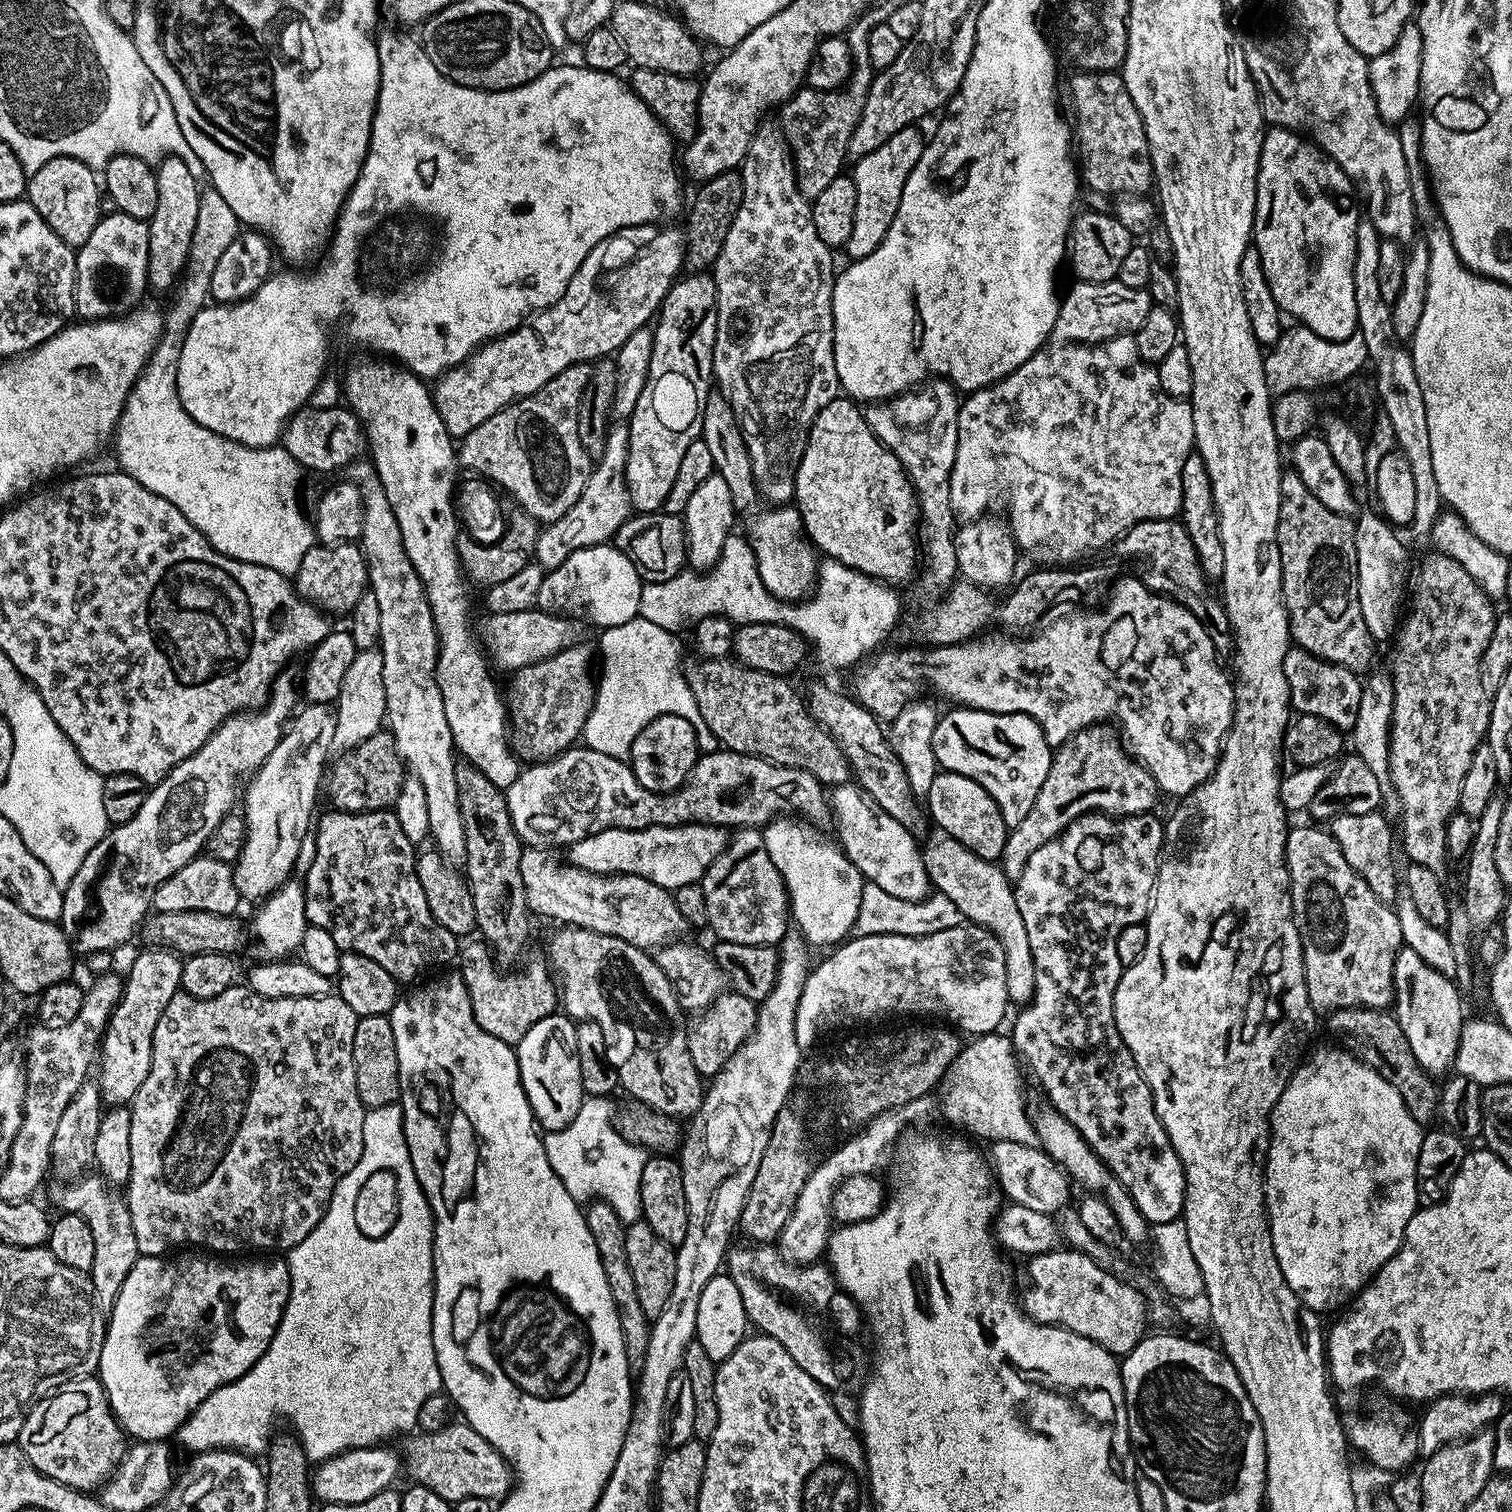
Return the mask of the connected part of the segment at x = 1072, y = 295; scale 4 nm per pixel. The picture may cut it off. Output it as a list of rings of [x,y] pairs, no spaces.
[[[1117,279],[1107,280],[1105,284],[1085,284],[1083,282],[1073,283],[1073,288],[1068,293],[1063,293],[1056,310],[1056,321],[1052,327],[1055,339],[1060,342],[1071,342],[1073,344],[1101,344],[1103,340],[1109,340],[1115,336],[1134,334],[1138,326],[1142,326],[1146,314],[1154,307],[1151,294],[1147,288],[1131,288],[1122,286]]]

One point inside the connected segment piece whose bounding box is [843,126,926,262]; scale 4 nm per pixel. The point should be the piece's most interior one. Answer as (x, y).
(880, 178)

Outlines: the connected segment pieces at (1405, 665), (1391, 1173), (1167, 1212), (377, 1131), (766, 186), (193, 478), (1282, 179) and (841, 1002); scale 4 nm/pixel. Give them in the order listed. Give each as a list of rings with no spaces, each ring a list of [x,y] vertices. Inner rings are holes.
[[[1432,550],[1432,553],[1421,562],[1420,573],[1416,576],[1416,589],[1413,592],[1411,589],[1410,598],[1411,594],[1412,609],[1409,610],[1408,617],[1406,615],[1403,617],[1402,623],[1394,636],[1396,649],[1392,652],[1392,669],[1390,669],[1392,685],[1394,686],[1394,710],[1392,711],[1392,729],[1388,735],[1388,745],[1390,746],[1388,777],[1392,780],[1396,797],[1400,799],[1398,819],[1400,819],[1400,828],[1404,831],[1402,846],[1408,856],[1407,859],[1411,863],[1426,866],[1428,870],[1433,871],[1440,877],[1445,877],[1448,870],[1448,850],[1446,848],[1448,844],[1448,823],[1451,822],[1452,815],[1457,815],[1460,807],[1462,781],[1466,779],[1466,770],[1470,770],[1470,758],[1474,758],[1474,750],[1478,750],[1478,746],[1485,743],[1488,734],[1492,702],[1489,689],[1486,687],[1484,672],[1480,669],[1480,663],[1484,657],[1486,646],[1490,642],[1490,634],[1494,634],[1498,612],[1497,609],[1492,609],[1494,607],[1493,601],[1480,587],[1478,581],[1472,578],[1454,558],[1450,558],[1446,553],[1439,550]]]
[[[1332,1047],[1336,1048],[1324,1048],[1312,1057],[1309,1055],[1296,1071],[1289,1075],[1286,1090],[1278,1098],[1276,1108],[1272,1112],[1272,1140],[1266,1146],[1264,1161],[1264,1207],[1266,1222],[1272,1231],[1272,1255],[1278,1258],[1278,1266],[1286,1278],[1288,1288],[1294,1290],[1294,1294],[1304,1307],[1311,1308],[1317,1314],[1332,1312],[1340,1307],[1343,1309],[1349,1301],[1360,1295],[1360,1291],[1375,1277],[1376,1271],[1402,1246],[1406,1226],[1410,1218],[1416,1214],[1418,1207],[1416,1167],[1422,1135],[1421,1121],[1415,1120],[1410,1110],[1406,1110],[1402,1094],[1398,1094],[1398,1090],[1394,1090],[1394,1086],[1390,1086],[1390,1082],[1382,1078],[1382,1074],[1363,1064],[1357,1056],[1343,1047]]]
[[[1080,814],[1076,820],[1070,822],[1068,826],[1066,826],[1064,832],[1060,832],[1057,836],[1048,842],[1044,846],[1038,846],[1038,850],[1034,850],[1034,854],[1030,854],[1030,858],[1026,862],[1026,866],[1022,870],[1022,874],[1019,876],[1016,881],[1014,881],[1014,891],[1016,893],[1016,901],[1018,902],[1018,914],[1022,914],[1022,922],[1026,922],[1026,938],[1030,938],[1030,954],[1034,956],[1034,982],[1036,983],[1036,989],[1034,990],[1034,994],[1032,995],[1032,1000],[1030,1003],[1023,1005],[1019,1009],[1020,1012],[1016,1016],[1016,1025],[1010,1029],[1010,1035],[1012,1038],[1012,1046],[1013,1049],[1022,1057],[1023,1063],[1027,1065],[1029,1064],[1032,1067],[1032,1072],[1034,1075],[1037,1076],[1038,1079],[1044,1083],[1044,1092],[1046,1095],[1049,1096],[1051,1107],[1055,1108],[1057,1112],[1060,1113],[1062,1116],[1066,1116],[1068,1120],[1080,1131],[1085,1141],[1087,1141],[1088,1145],[1096,1153],[1098,1154],[1098,1158],[1102,1158],[1102,1162],[1111,1170],[1112,1175],[1115,1176],[1116,1180],[1125,1190],[1130,1194],[1130,1198],[1134,1198],[1134,1202],[1138,1206],[1140,1212],[1148,1219],[1149,1225],[1155,1226],[1157,1224],[1165,1224],[1166,1222],[1174,1222],[1175,1220],[1181,1219],[1184,1214],[1184,1195],[1186,1194],[1186,1190],[1188,1187],[1186,1186],[1186,1178],[1184,1177],[1184,1164],[1178,1158],[1178,1154],[1174,1150],[1174,1146],[1170,1142],[1170,1138],[1166,1134],[1166,1130],[1162,1126],[1162,1122],[1158,1118],[1158,1114],[1156,1113],[1156,1107],[1154,1106],[1154,1102],[1152,1101],[1152,1091],[1150,1090],[1150,1086],[1146,1083],[1146,1081],[1142,1078],[1142,1074],[1138,1070],[1138,1066],[1134,1062],[1134,1058],[1130,1054],[1130,1050],[1127,1048],[1126,1045],[1122,1042],[1122,1038],[1120,1037],[1120,1031],[1118,1030],[1118,1026],[1114,1022],[1114,990],[1117,986],[1120,985],[1120,973],[1122,971],[1122,966],[1118,962],[1118,934],[1122,934],[1122,930],[1126,930],[1126,926],[1134,926],[1135,924],[1142,924],[1145,923],[1148,919],[1148,909],[1152,903],[1152,890],[1150,886],[1142,886],[1140,884],[1139,879],[1132,878],[1132,880],[1127,880],[1124,875],[1128,872],[1128,864],[1130,865],[1130,860],[1127,855],[1118,854],[1121,849],[1117,846],[1116,840],[1120,840],[1120,832],[1124,832],[1124,824],[1128,824],[1128,816],[1117,816],[1119,824],[1115,824],[1113,821],[1113,817],[1105,814],[1088,814],[1092,816],[1086,816],[1086,814]],[[1089,1104],[1092,1107],[1092,1116],[1087,1116],[1086,1113],[1080,1112],[1080,1108],[1084,1108]]]
[[[370,1108],[365,1111],[362,1122],[362,1158],[358,1158],[358,1162],[354,1162],[352,1169],[338,1182],[338,1186],[328,1203],[328,1209],[324,1211],[324,1217],[320,1219],[318,1226],[314,1226],[314,1230],[310,1230],[310,1234],[306,1234],[306,1238],[302,1238],[302,1242],[298,1242],[298,1246],[294,1246],[287,1253],[286,1259],[290,1270],[290,1294],[270,1346],[262,1354],[262,1358],[258,1358],[258,1362],[254,1362],[254,1366],[250,1370],[246,1370],[246,1374],[215,1388],[193,1410],[192,1415],[180,1427],[178,1440],[181,1440],[189,1448],[189,1453],[199,1454],[209,1450],[235,1450],[245,1454],[257,1454],[256,1452],[264,1454],[267,1453],[270,1437],[273,1435],[272,1427],[279,1420],[288,1420],[289,1426],[293,1428],[289,1429],[304,1447],[304,1453],[308,1456],[309,1461],[329,1460],[332,1456],[348,1452],[352,1448],[371,1448],[381,1442],[388,1442],[391,1436],[396,1436],[399,1432],[411,1433],[416,1428],[418,1409],[422,1407],[422,1402],[426,1402],[426,1398],[430,1398],[434,1393],[441,1391],[440,1371],[438,1370],[434,1338],[432,1337],[432,1303],[434,1302],[434,1286],[432,1284],[436,1280],[434,1278],[434,1262],[432,1261],[432,1243],[436,1233],[436,1221],[433,1220],[432,1209],[428,1207],[428,1200],[424,1197],[424,1185],[418,1182],[416,1168],[410,1164],[410,1150],[406,1146],[406,1138],[404,1137],[404,1117],[400,1114],[388,1117],[384,1117],[384,1115],[386,1112],[383,1108]],[[379,1172],[392,1172],[397,1177],[398,1206],[396,1207],[396,1216],[398,1218],[393,1219],[387,1225],[389,1228],[385,1236],[372,1237],[367,1236],[360,1229],[361,1221],[356,1214],[356,1203],[362,1186],[366,1186],[367,1180]]]
[[[761,123],[752,137],[748,153],[744,156],[742,165],[742,179],[744,181],[744,193],[741,205],[738,206],[737,214],[733,219],[729,232],[725,236],[725,242],[721,252],[717,256],[714,265],[716,277],[716,341],[714,342],[714,354],[712,355],[712,374],[718,391],[727,400],[734,410],[736,420],[740,423],[740,432],[744,435],[744,441],[750,454],[752,463],[752,477],[756,483],[757,493],[768,499],[767,503],[772,506],[784,506],[796,495],[796,468],[800,464],[802,454],[806,450],[808,432],[812,429],[814,418],[832,400],[841,395],[840,379],[838,370],[834,366],[834,318],[832,317],[832,286],[834,283],[834,272],[832,276],[833,249],[818,238],[818,230],[814,230],[812,221],[812,205],[809,197],[803,196],[799,186],[796,184],[796,170],[790,155],[790,149],[784,139],[784,133],[780,131],[775,123]]]
[[[205,187],[200,193],[198,226],[194,226],[188,266],[175,289],[176,301],[173,302],[172,309],[167,309],[160,341],[156,343],[152,357],[146,362],[142,374],[132,385],[128,401],[124,403],[120,423],[116,425],[114,433],[114,445],[116,444],[116,456],[120,459],[119,467],[142,486],[146,486],[146,490],[166,498],[166,502],[174,502],[174,506],[178,506],[178,510],[186,514],[189,522],[219,552],[232,556],[235,560],[278,570],[284,576],[292,578],[299,570],[302,558],[306,558],[306,554],[314,546],[313,525],[300,509],[300,463],[283,446],[247,448],[244,444],[206,430],[206,426],[194,422],[194,418],[186,414],[178,398],[178,358],[182,358],[182,342],[190,330],[190,322],[194,322],[196,315],[209,303],[210,274],[214,274],[218,258],[222,258],[226,246],[234,242],[236,233],[241,228],[234,210],[226,206],[222,194],[218,194],[214,187]]]
[[[1272,126],[1264,133],[1264,147],[1260,150],[1260,173],[1256,175],[1256,217],[1252,223],[1252,240],[1258,258],[1262,262],[1262,270],[1266,274],[1266,282],[1270,286],[1270,294],[1274,294],[1274,302],[1280,307],[1281,313],[1293,316],[1293,321],[1303,327],[1314,330],[1327,340],[1344,340],[1357,331],[1356,307],[1354,306],[1354,254],[1356,253],[1356,231],[1362,219],[1362,212],[1356,209],[1356,196],[1352,193],[1354,181],[1335,164],[1325,152],[1320,151],[1311,139],[1299,132],[1279,126]]]
[[[971,922],[962,923],[950,930],[942,930],[938,934],[929,936],[861,936],[856,934],[845,939],[839,946],[833,947],[831,952],[832,954],[817,968],[815,965],[809,971],[806,986],[803,987],[802,998],[799,999],[798,1014],[795,1016],[795,1037],[798,1038],[798,1044],[802,1050],[808,1050],[822,1030],[840,1028],[843,1024],[868,1024],[871,1020],[878,1019],[879,1016],[892,1015],[941,1016],[944,1019],[941,1021],[955,1026],[961,1033],[969,1032],[967,1034],[969,1037],[985,1036],[987,1032],[997,1031],[1001,1027],[999,1024],[1004,1020],[1004,1011],[1010,1008],[1006,982],[1006,954],[1002,942],[993,932],[987,932],[985,928],[979,928],[978,925]]]

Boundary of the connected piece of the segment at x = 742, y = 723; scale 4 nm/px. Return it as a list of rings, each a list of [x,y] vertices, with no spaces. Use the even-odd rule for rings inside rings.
[[[700,658],[692,669],[687,669],[688,685],[698,702],[698,714],[710,726],[712,734],[720,739],[729,752],[744,752],[747,756],[762,756],[772,764],[787,768],[801,768],[814,774],[825,786],[842,786],[851,783],[852,768],[845,752],[831,734],[817,723],[808,711],[805,701],[787,684],[783,676],[772,676],[762,670],[745,668],[732,658]]]

